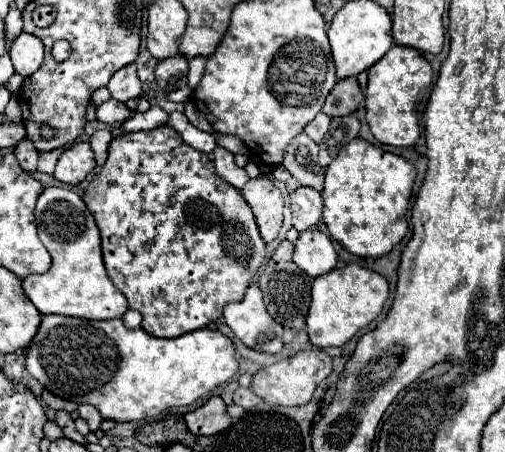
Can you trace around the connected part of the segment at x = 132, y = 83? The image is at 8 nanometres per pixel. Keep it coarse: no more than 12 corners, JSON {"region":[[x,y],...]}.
{"region":[[136,64],[112,76],[114,100],[138,98],[142,92]]}

